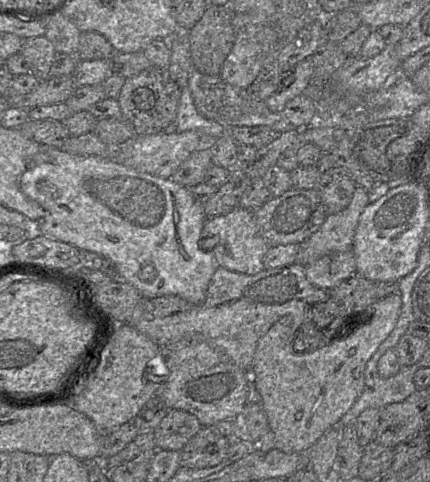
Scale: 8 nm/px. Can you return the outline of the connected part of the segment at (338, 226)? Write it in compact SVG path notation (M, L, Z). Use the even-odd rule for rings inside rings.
M357 186L350 204L339 213L327 215L320 228L299 245L296 263L306 267L325 255L352 250L359 218L369 202L369 191Z

